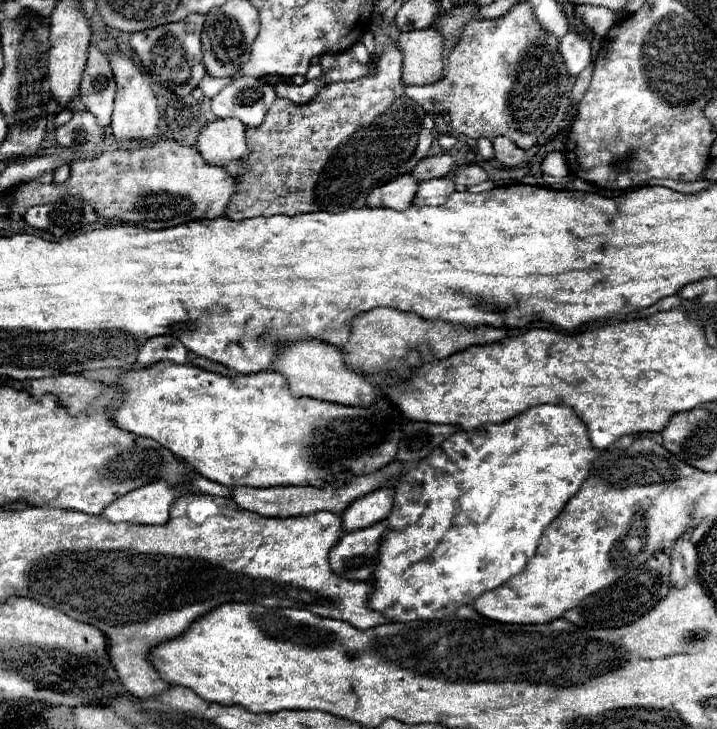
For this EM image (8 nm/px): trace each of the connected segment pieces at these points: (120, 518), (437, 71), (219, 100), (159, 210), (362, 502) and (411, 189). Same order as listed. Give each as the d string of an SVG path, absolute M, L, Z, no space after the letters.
M153 482L153 486L143 486L125 494L107 506L101 516L109 522L131 522L131 524L165 524L169 520L169 506L177 498L177 492L163 482Z
M437 28L401 32L397 38L403 54L403 84L433 84L443 74L443 34Z
M239 78L211 100L211 110L217 118L237 118L245 126L259 126L275 98L273 86L265 80Z
M159 140L143 148L105 148L95 158L75 160L73 174L63 184L25 182L11 192L11 212L25 214L29 206L57 202L67 196L89 204L97 216L129 222L147 230L161 230L199 218L219 218L235 192L235 178L223 168L207 164L193 146Z
M395 488L373 490L373 494L359 498L341 514L343 528L347 532L353 532L385 520L393 508L393 500L395 500Z
M401 176L395 178L393 182L387 182L385 186L379 186L367 196L367 206L383 206L383 208L393 208L393 210L405 210L411 206L411 200L417 192L417 182L413 176Z

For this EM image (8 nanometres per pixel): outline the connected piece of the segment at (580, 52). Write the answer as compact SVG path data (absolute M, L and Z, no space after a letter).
M569 30L561 42L559 42L559 52L567 64L567 70L571 76L577 76L583 68L591 64L591 48L589 40L583 38L581 34Z

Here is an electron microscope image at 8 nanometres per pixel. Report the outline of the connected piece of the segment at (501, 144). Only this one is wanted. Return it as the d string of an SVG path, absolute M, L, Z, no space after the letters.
M495 138L493 148L495 148L495 158L503 166L519 166L523 160L523 150L515 146L509 138Z

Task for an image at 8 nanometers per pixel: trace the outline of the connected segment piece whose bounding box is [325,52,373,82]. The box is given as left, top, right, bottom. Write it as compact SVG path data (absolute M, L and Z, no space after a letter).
M351 52L339 54L337 56L337 66L333 66L333 70L329 70L329 74L325 74L327 82L339 82L339 80L355 80L361 78L365 74L369 74L373 70L373 66L367 64L359 64Z

